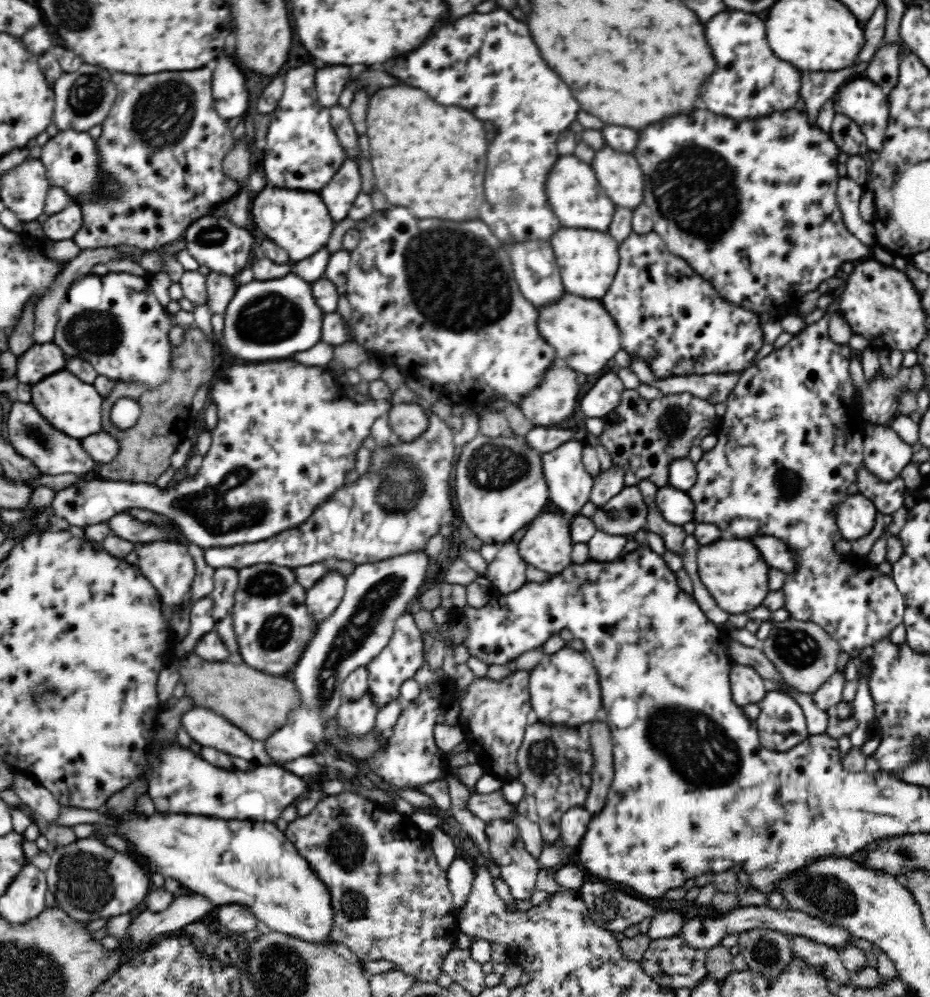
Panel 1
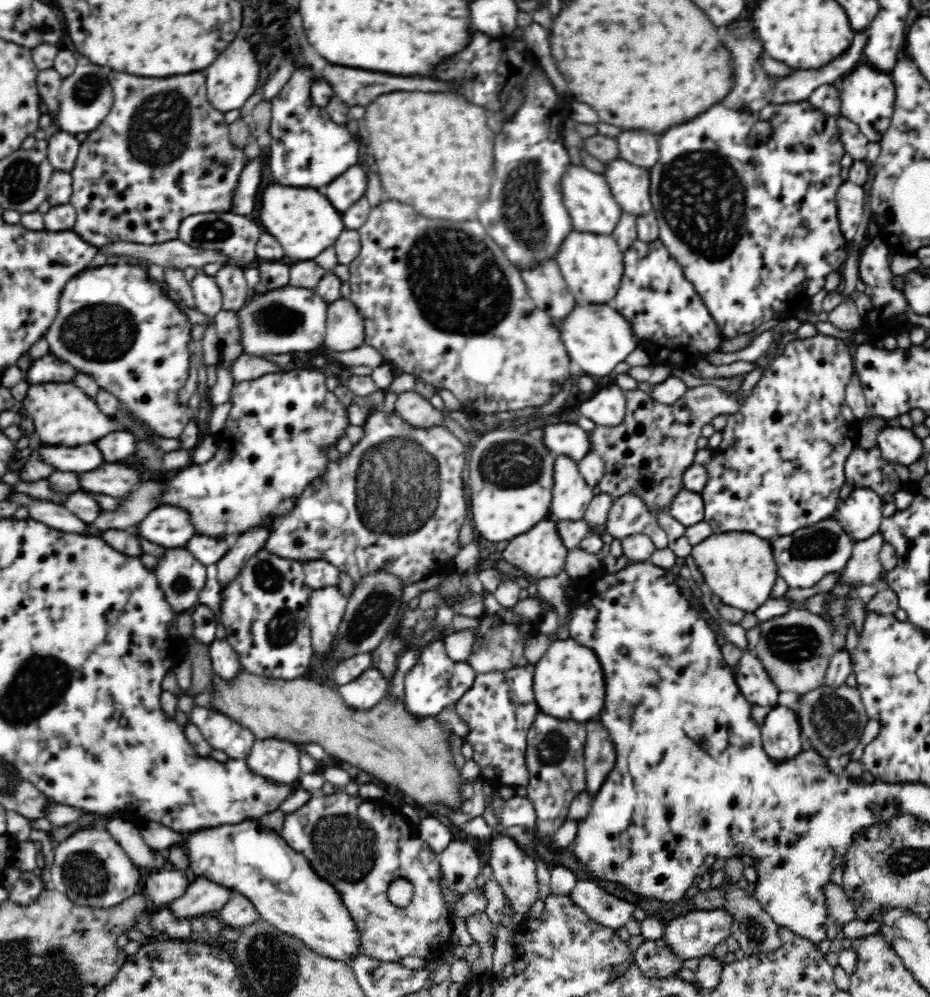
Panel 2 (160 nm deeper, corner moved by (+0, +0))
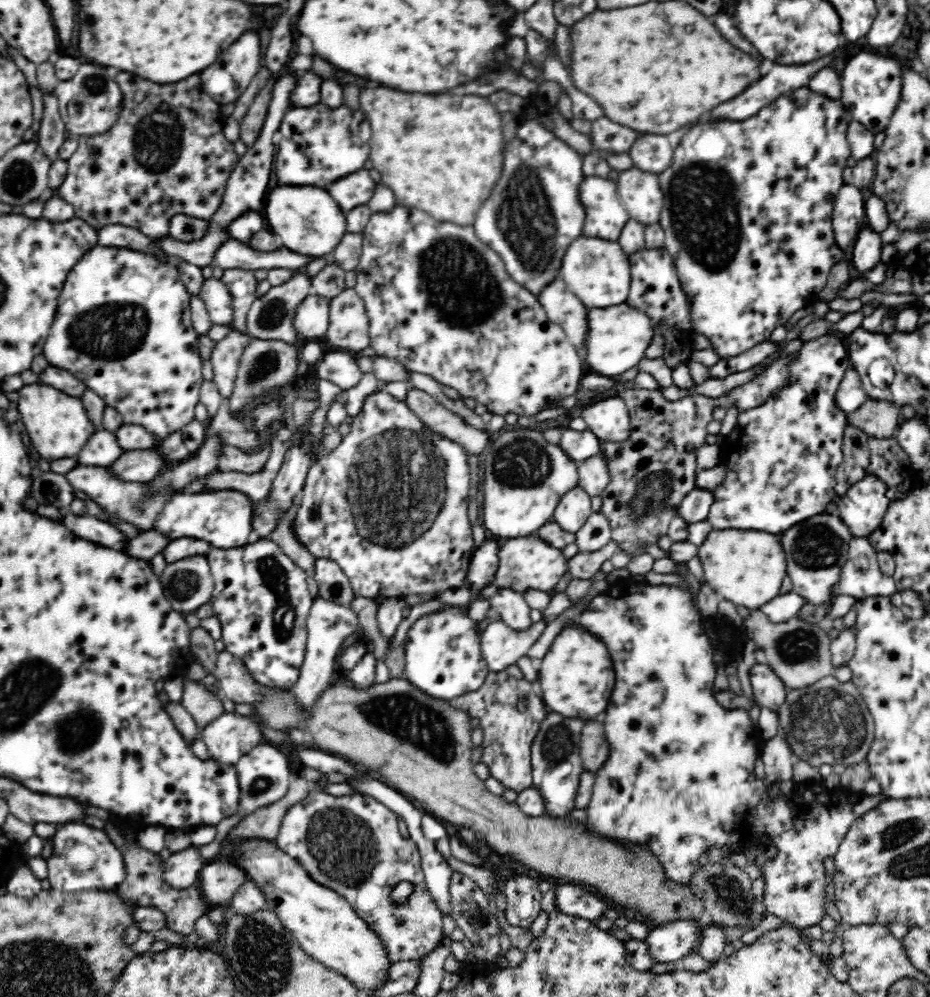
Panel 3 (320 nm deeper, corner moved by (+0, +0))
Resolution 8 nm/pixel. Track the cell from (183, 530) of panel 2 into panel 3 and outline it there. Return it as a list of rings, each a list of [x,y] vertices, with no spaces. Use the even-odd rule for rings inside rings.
[[[215,490],[210,492],[182,492],[174,495],[162,509],[155,529],[166,538],[192,537],[203,540],[215,548],[240,548],[250,544],[253,518],[258,503],[239,490]]]

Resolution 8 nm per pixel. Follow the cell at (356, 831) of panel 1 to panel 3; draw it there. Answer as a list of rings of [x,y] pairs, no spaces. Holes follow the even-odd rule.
[[[315,790],[288,810],[274,840],[278,849],[300,861],[300,865],[306,869],[312,880],[334,890],[352,905],[356,914],[379,936],[394,963],[423,959],[445,936],[442,927],[443,912],[437,907],[426,885],[423,870],[420,868],[420,853],[414,841],[405,840],[400,835],[397,818],[392,810],[372,796],[360,793],[332,796]],[[400,882],[412,884],[414,892],[404,898],[404,902],[392,902],[392,892]]]

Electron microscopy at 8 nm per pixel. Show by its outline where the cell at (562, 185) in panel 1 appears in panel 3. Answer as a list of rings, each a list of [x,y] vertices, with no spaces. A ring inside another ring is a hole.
[[[587,176],[580,185],[579,198],[586,211],[583,235],[599,239],[618,241],[622,227],[631,219],[617,193],[617,184],[609,178]]]

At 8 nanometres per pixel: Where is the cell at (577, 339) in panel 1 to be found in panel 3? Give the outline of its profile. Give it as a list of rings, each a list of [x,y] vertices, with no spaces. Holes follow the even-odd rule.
[[[627,303],[608,308],[592,308],[587,315],[590,324],[588,346],[585,349],[585,362],[591,372],[609,378],[618,376],[634,368],[645,357],[644,352],[658,334],[657,325],[652,319]]]

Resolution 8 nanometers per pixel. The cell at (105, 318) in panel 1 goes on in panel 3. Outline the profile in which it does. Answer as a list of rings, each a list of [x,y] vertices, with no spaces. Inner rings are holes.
[[[97,243],[92,246],[78,263],[70,270],[61,296],[58,298],[57,312],[52,320],[49,336],[46,338],[43,355],[49,365],[62,368],[78,377],[88,389],[92,389],[103,399],[106,407],[114,408],[123,417],[125,424],[140,424],[148,429],[160,441],[176,430],[184,429],[195,419],[195,408],[200,402],[199,390],[205,381],[202,376],[202,358],[200,357],[199,335],[195,332],[191,316],[191,296],[187,291],[179,271],[179,261],[168,258],[163,260],[153,252],[136,252],[119,246],[102,246]]]

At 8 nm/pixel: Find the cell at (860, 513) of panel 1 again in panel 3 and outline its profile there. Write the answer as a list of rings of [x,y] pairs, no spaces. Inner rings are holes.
[[[868,474],[862,480],[858,480],[850,485],[842,496],[837,497],[835,500],[837,508],[835,513],[841,517],[844,524],[848,526],[850,532],[855,537],[866,537],[882,524],[891,501],[886,497],[885,492],[887,490],[887,484],[883,480],[880,480],[874,474]]]

